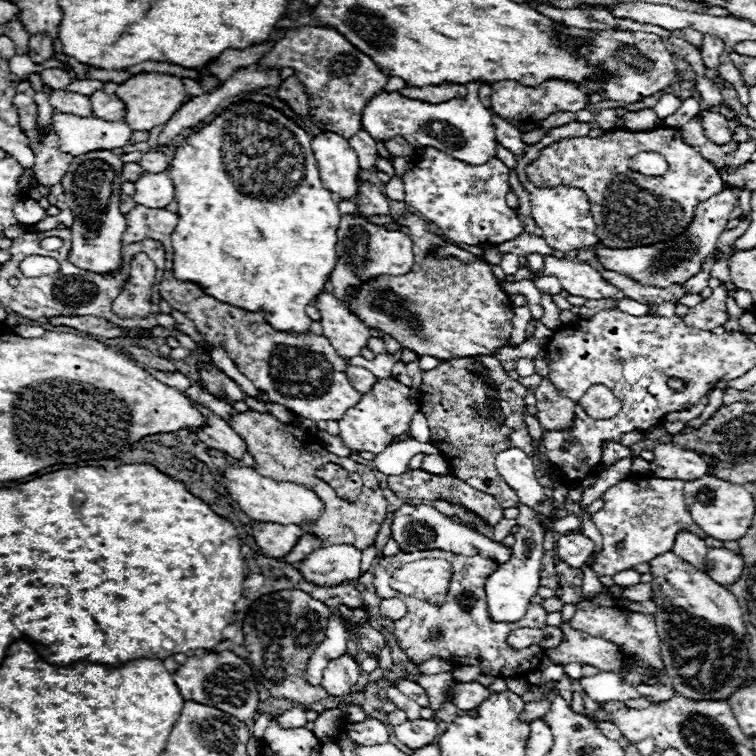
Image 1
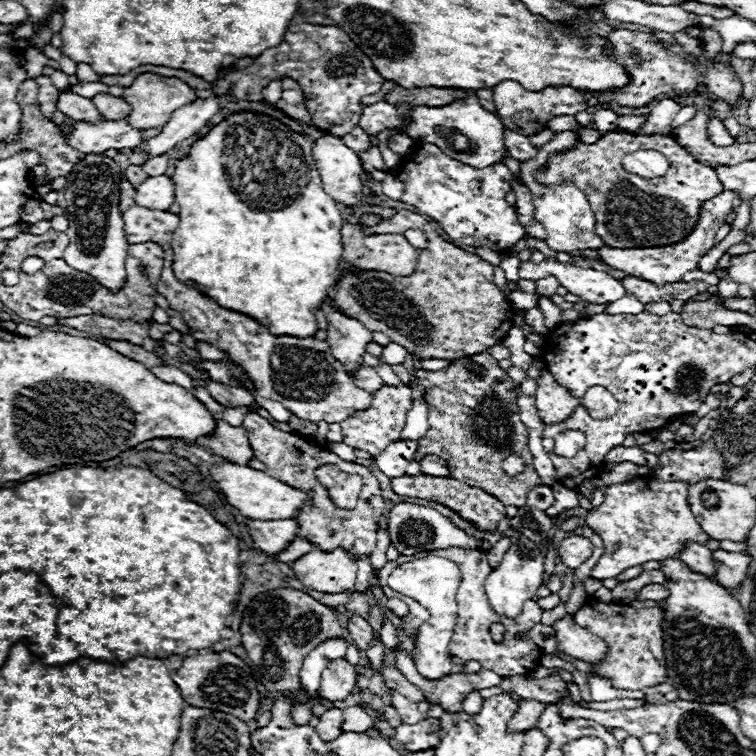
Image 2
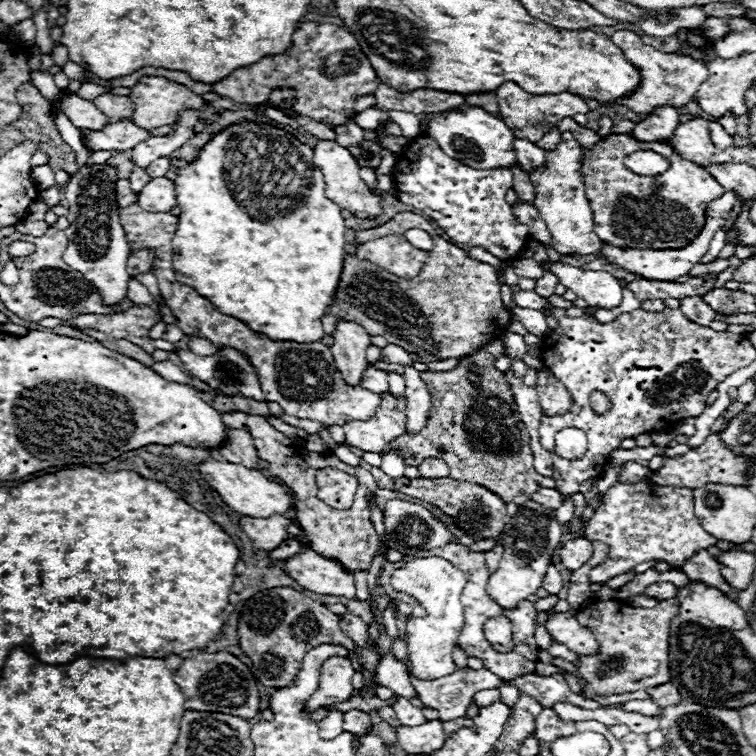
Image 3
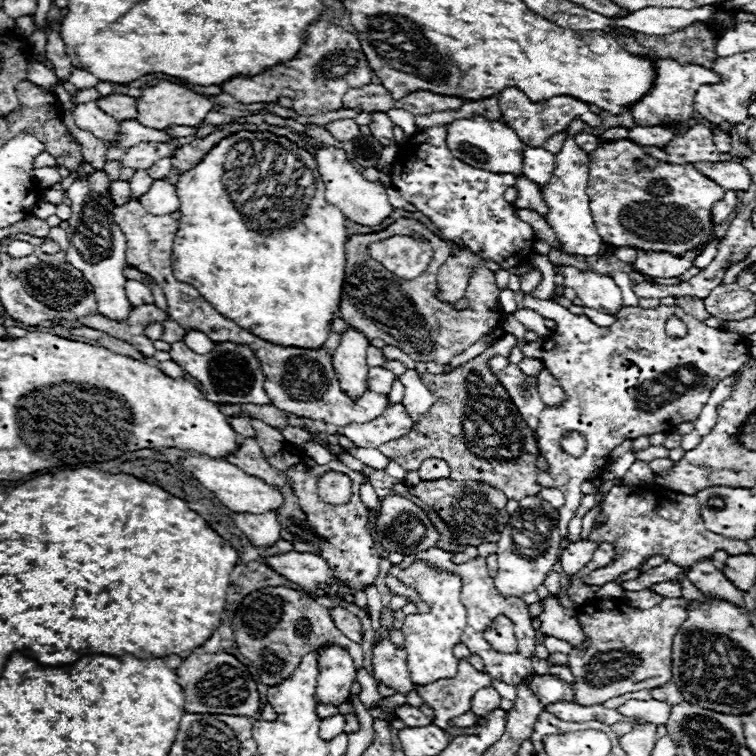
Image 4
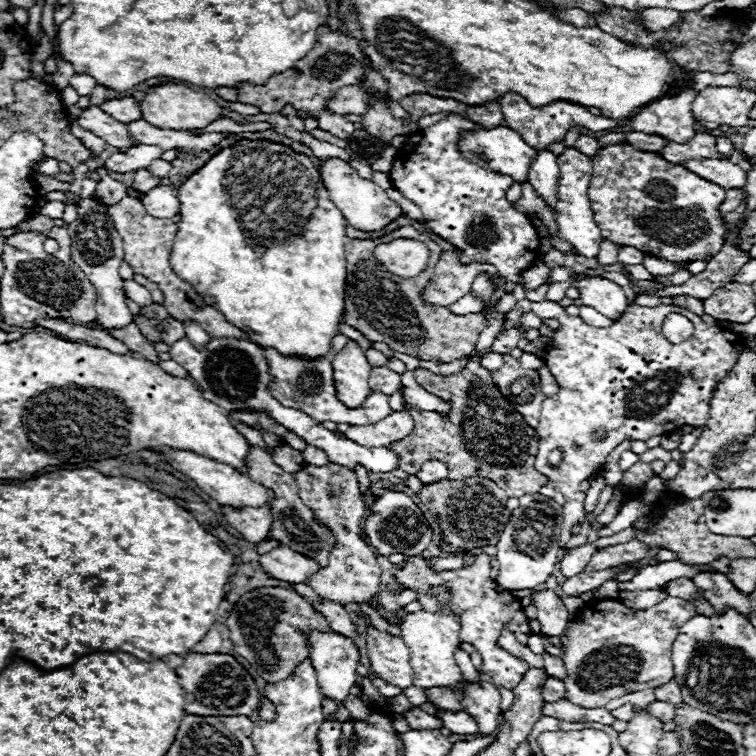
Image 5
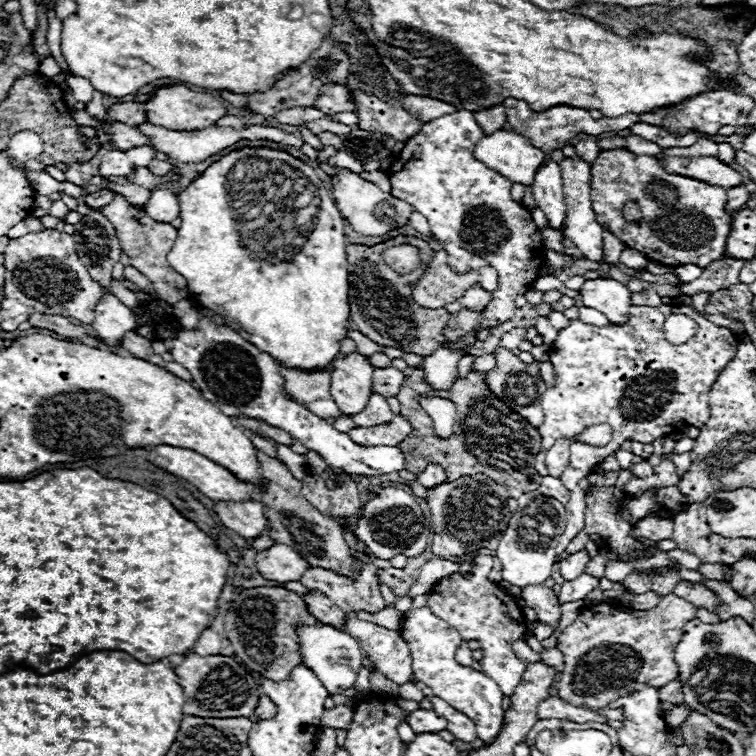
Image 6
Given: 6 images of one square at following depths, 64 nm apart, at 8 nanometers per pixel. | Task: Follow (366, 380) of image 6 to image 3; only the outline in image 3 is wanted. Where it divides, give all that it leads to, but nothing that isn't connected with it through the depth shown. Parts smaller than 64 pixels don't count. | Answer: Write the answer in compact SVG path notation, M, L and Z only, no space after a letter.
M338 322L334 336L332 356L336 360L336 368L344 376L346 384L360 386L364 368L368 368L366 362L366 348L370 346L370 336L360 324L354 322Z

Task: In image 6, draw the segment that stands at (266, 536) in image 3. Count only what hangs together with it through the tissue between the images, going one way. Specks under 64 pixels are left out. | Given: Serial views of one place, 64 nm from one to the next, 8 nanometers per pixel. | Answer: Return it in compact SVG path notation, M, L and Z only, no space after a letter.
M214 500L212 510L218 514L220 522L226 528L238 532L246 540L252 540L266 530L262 502L256 502L256 500L246 500L246 502Z

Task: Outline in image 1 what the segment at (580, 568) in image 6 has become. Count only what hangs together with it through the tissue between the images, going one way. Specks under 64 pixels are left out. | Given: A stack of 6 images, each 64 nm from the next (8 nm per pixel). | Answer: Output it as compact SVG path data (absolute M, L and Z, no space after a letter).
M572 532L572 534L564 534L558 542L556 542L556 554L562 562L566 562L572 568L580 568L582 566L582 534L580 532Z

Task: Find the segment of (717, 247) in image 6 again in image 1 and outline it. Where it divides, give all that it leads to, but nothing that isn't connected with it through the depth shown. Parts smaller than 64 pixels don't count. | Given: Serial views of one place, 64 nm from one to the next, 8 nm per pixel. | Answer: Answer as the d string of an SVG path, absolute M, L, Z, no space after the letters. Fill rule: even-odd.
M654 128L646 132L610 130L600 138L568 138L544 148L540 158L530 164L526 172L536 186L554 188L564 184L584 190L596 220L596 236L600 238L600 244L608 248L634 248L668 242L680 236L692 224L696 204L724 190L718 168L704 160L698 150L684 144L680 132L674 128ZM638 152L662 154L670 166L668 172L658 178L632 172L626 162ZM634 186L674 202L660 202L658 198L636 198Z

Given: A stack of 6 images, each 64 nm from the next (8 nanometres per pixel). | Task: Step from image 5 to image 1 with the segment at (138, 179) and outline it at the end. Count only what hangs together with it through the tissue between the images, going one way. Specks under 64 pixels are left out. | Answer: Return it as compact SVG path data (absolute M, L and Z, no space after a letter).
M128 162L128 164L124 164L124 168L122 168L122 178L124 178L124 180L132 180L132 182L136 182L136 180L140 178L140 172L142 172L140 164Z

